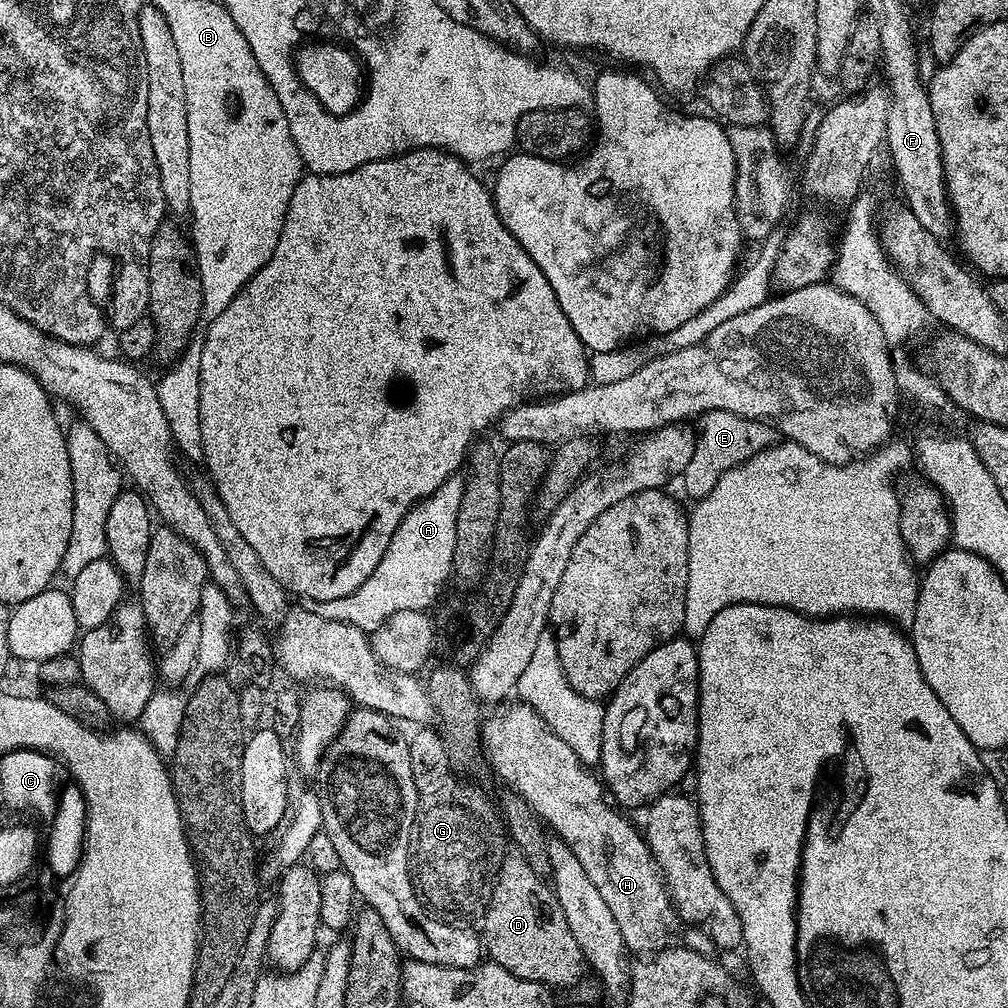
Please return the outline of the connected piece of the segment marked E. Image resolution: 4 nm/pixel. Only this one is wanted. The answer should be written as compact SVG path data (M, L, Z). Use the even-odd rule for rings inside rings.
M706 412L699 417L698 424L700 428L698 427L694 454L682 477L684 488L692 495L693 501L710 494L710 490L714 490L714 482L718 482L722 474L726 474L734 466L746 463L754 458L754 454L772 447L778 440L778 433L771 424L762 420L751 420L733 412Z

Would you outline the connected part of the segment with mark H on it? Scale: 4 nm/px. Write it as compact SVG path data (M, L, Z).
M512 703L503 705L505 708L501 716L496 716L493 720L485 719L482 724L482 748L486 756L488 752L493 770L512 787L509 789L514 790L515 795L522 797L536 811L537 816L550 828L552 826L556 831L553 833L566 841L570 850L574 850L574 854L578 854L578 862L582 862L586 874L590 874L590 882L598 886L598 894L602 894L603 901L610 906L610 911L621 930L624 947L629 953L655 954L673 947L682 928L682 919L676 911L664 877L661 876L660 868L652 857L645 837L639 831L636 833L615 812L617 809L610 803L605 785L588 773L591 772L589 765L580 761L578 754L574 754L574 750L570 750L570 746L566 746L566 742L562 742L562 738L558 738L558 734L554 734L550 726L546 726L543 718L529 704Z

